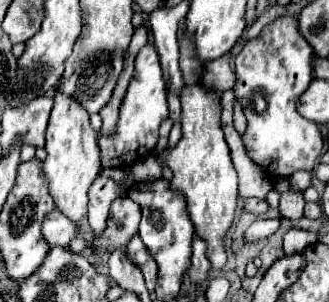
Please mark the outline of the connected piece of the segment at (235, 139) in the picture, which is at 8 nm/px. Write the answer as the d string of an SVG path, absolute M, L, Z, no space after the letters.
M225 91L223 95L223 113L221 113L221 125L225 133L225 141L231 151L233 167L239 173L239 195L245 197L257 197L263 199L273 185L269 183L263 169L259 169L245 153L245 147L241 143L241 135L233 127L233 91Z

